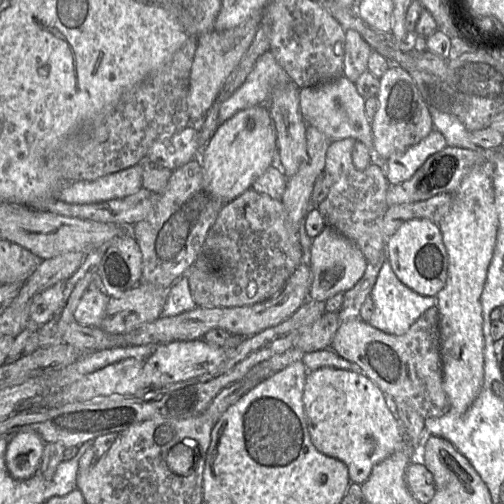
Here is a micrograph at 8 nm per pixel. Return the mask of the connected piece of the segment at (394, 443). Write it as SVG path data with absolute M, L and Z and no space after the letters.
M333 367L307 371L304 415L314 447L348 467L351 483L362 485L373 467L400 448L403 428L380 388L365 374Z

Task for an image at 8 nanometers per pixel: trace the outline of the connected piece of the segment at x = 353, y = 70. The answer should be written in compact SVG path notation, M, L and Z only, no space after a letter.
M346 30L343 76L355 83L368 70L368 59L372 51L357 31Z

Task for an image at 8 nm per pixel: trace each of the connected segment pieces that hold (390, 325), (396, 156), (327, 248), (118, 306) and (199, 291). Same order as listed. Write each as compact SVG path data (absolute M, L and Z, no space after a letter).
M387 252L371 296L374 301L375 311L368 323L391 335L405 334L425 311L438 304L437 296L418 294L398 279L387 258Z
M433 129L419 143L402 152L392 154L385 163L385 175L389 184L396 185L409 180L431 155L447 146L441 132Z
M325 226L321 233L313 238L310 253L305 262L310 263L312 272L308 299L321 302L353 288L364 275L368 263L363 252L354 242L330 226Z
M140 282L119 297L110 297L100 329L120 334L154 322L161 315L169 289Z
M250 188L224 204L200 255L184 275L197 306L243 307L277 295L302 262L299 229L291 223L282 202Z

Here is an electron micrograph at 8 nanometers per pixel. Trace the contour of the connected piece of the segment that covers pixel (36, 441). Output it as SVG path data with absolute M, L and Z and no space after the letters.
M22 429L8 438L5 462L11 476L25 480L38 472L45 442L32 429Z

